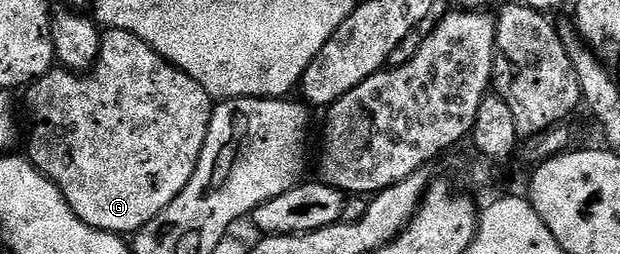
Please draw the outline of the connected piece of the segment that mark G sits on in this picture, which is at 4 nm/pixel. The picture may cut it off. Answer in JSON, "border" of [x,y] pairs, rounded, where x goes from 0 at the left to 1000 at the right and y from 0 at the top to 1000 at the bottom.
{"border":[[[194,110],[168,122],[165,150],[160,224],[145,283],[123,291],[106,276],[84,276],[65,315],[52,323],[42,350],[44,441],[50,453],[50,539],[44,551],[40,610],[68,693],[84,709],[92,748],[98,748],[105,795],[111,795],[118,843],[124,843],[131,874],[165,913],[216,921],[226,913],[240,874],[247,874],[247,858],[253,858],[253,843],[260,843],[260,827],[266,827],[266,811],[273,811],[279,780],[292,764],[292,748],[298,744],[305,701],[311,693],[311,669],[318,665],[319,622],[324,618],[324,591],[331,575],[331,543],[337,528],[344,382],[318,323],[311,323],[305,291],[298,291],[290,268],[279,264],[271,236],[260,228],[260,213],[248,205],[227,150]]]}

